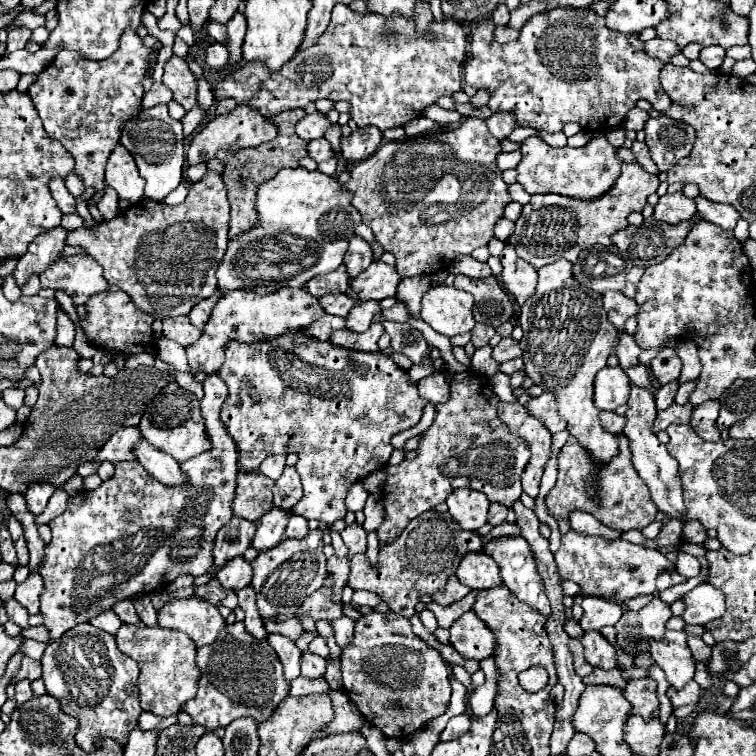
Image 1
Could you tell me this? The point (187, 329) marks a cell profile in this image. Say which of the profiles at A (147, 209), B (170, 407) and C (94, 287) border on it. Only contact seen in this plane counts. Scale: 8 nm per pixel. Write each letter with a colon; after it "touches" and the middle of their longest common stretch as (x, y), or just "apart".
A: touches (175, 316)
B: apart
C: apart

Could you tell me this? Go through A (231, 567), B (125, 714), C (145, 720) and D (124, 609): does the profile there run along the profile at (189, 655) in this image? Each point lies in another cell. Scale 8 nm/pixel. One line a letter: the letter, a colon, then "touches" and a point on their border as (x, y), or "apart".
A: apart
B: touches (136, 665)
C: touches (158, 715)
D: touches (131, 624)

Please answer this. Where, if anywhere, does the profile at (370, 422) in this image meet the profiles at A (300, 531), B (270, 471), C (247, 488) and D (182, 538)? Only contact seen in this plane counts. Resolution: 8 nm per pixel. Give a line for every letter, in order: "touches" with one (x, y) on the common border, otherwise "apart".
A: touches (301, 516)
B: touches (268, 456)
C: touches (248, 471)
D: touches (223, 421)

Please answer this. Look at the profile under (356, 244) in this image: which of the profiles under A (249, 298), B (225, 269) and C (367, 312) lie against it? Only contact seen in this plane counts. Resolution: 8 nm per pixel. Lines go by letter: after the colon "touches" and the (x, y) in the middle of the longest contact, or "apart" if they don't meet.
A: apart
B: touches (347, 249)
C: apart

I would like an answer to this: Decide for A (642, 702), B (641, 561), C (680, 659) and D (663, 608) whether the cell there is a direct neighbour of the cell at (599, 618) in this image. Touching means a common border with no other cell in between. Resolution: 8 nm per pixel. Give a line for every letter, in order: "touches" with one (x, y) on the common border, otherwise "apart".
A: apart
B: touches (606, 598)
C: apart
D: touches (619, 618)

